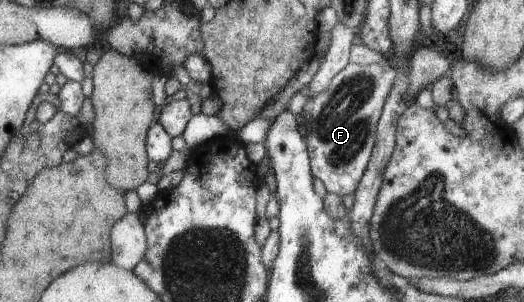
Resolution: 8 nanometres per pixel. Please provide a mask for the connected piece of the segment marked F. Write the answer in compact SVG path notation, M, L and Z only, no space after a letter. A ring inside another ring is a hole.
M348 62L329 79L327 86L321 92L309 98L302 117L306 151L310 156L310 173L323 183L327 193L343 197L351 194L358 187L359 178L362 178L366 172L365 164L370 160L371 146L375 142L377 118L382 114L382 108L395 79L397 79L397 70L391 65L358 65Z

